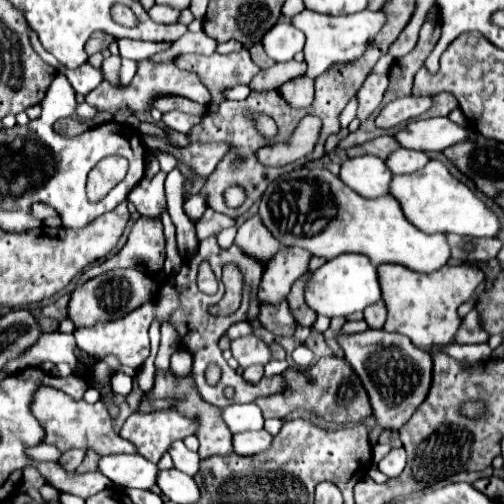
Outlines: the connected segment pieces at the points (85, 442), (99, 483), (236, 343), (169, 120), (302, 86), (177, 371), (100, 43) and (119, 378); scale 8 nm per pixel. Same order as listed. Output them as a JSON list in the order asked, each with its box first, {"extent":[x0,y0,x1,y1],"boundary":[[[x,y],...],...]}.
[{"extent":[32,388,136,454],"boundary":[[[40,388],[36,392],[32,414],[38,418],[38,422],[46,430],[46,444],[58,446],[62,452],[70,448],[88,448],[98,454],[136,454],[136,446],[124,438],[120,438],[116,432],[112,432],[112,419],[108,408],[102,402],[86,404],[84,400],[72,400],[68,394],[54,390],[54,388]]]},{"extent":[46,462,112,498],"boundary":[[[46,462],[46,478],[50,486],[60,492],[70,492],[80,498],[88,498],[104,488],[110,488],[112,482],[102,472],[68,472],[60,462]]]},{"extent":[230,336,272,368],"boundary":[[[244,336],[244,338],[232,340],[230,348],[242,368],[248,368],[252,364],[264,366],[272,360],[272,352],[270,352],[268,344],[256,336]]]},{"extent":[162,112,200,134],"boundary":[[[172,112],[172,114],[164,114],[162,116],[164,124],[176,132],[188,134],[196,124],[200,124],[198,116],[190,116],[190,114],[180,114],[180,112]]]},{"extent":[278,76,314,110],"boundary":[[[300,76],[286,82],[278,92],[288,102],[288,106],[292,106],[294,110],[304,110],[314,100],[314,82],[308,80],[306,76]]]},{"extent":[170,349,192,375],"boundary":[[[184,349],[176,350],[170,358],[170,368],[175,375],[187,375],[192,367],[192,356]]]},{"extent":[85,31,114,57],"boundary":[[[96,31],[90,36],[86,45],[85,51],[90,57],[97,52],[101,52],[103,49],[108,48],[114,38],[104,32]]]},{"extent":[110,372,132,394],"boundary":[[[116,372],[112,376],[110,384],[112,384],[112,390],[120,392],[120,394],[130,394],[130,390],[132,390],[132,378],[126,376],[126,374],[122,374],[122,372]]]}]

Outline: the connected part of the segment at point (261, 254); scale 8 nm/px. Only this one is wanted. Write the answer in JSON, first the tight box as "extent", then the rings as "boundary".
{"extent":[234,214,282,262],"boundary":[[[254,214],[252,218],[248,218],[236,234],[234,240],[246,254],[252,254],[254,258],[260,258],[262,262],[268,262],[282,246],[280,242],[268,232],[268,228],[264,228],[264,224],[260,222],[260,216]]]}

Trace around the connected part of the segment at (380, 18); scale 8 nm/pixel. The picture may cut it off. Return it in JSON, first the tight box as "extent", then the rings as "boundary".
{"extent":[292,10,388,80],"boundary":[[[304,10],[296,14],[292,18],[292,24],[306,34],[306,46],[304,46],[304,56],[308,64],[306,76],[316,80],[334,64],[348,64],[348,62],[356,62],[358,58],[362,58],[364,50],[374,42],[376,34],[382,30],[386,20],[388,16],[382,10],[378,12],[362,10],[360,14],[348,14],[348,16],[326,16],[326,14],[318,14],[312,10]]]}

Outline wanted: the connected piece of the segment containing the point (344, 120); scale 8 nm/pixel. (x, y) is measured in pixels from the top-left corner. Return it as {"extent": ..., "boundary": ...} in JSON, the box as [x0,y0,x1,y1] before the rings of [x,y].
{"extent":[339,96,357,128],"boundary":[[[354,96],[339,116],[340,125],[342,128],[347,128],[351,121],[356,117],[357,106],[357,98]]]}

